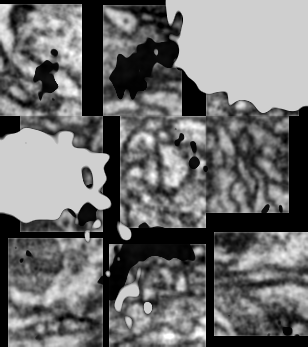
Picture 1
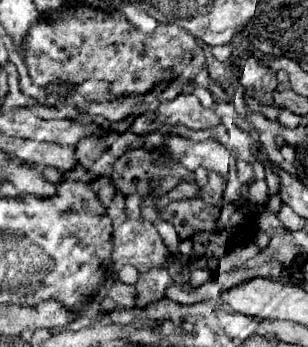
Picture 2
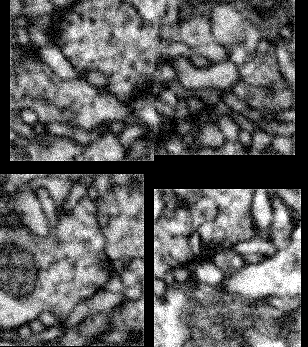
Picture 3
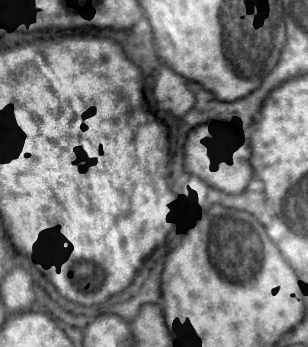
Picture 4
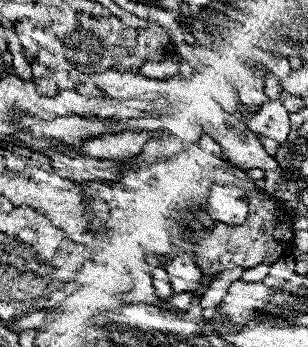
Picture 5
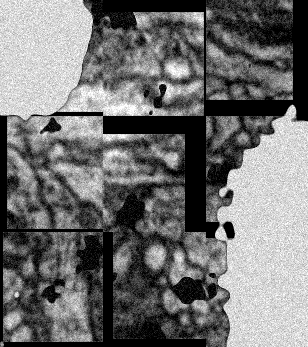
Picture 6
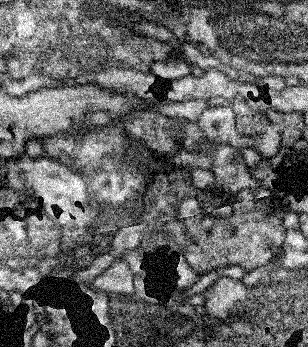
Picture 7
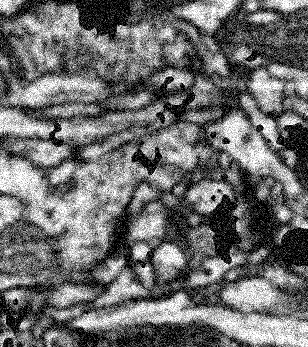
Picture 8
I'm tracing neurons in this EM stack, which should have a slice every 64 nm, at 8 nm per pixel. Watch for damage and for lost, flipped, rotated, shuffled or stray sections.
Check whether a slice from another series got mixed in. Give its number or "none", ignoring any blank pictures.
4

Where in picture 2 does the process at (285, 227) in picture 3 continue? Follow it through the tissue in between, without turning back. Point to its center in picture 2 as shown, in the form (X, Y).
(287, 216)

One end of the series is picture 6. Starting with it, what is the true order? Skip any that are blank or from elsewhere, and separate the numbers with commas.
6, 7, 5, 8, 2, 1, 3

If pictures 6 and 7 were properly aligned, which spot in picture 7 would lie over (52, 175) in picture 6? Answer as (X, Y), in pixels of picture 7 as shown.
(30, 181)

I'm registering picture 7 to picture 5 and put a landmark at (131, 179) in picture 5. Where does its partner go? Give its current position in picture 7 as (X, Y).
(106, 154)

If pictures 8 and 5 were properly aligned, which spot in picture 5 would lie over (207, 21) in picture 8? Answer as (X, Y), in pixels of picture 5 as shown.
(191, 15)

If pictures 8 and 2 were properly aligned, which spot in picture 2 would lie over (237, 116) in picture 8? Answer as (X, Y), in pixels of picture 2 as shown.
(219, 136)

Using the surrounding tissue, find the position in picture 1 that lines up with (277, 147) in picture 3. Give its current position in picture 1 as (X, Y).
(273, 158)

